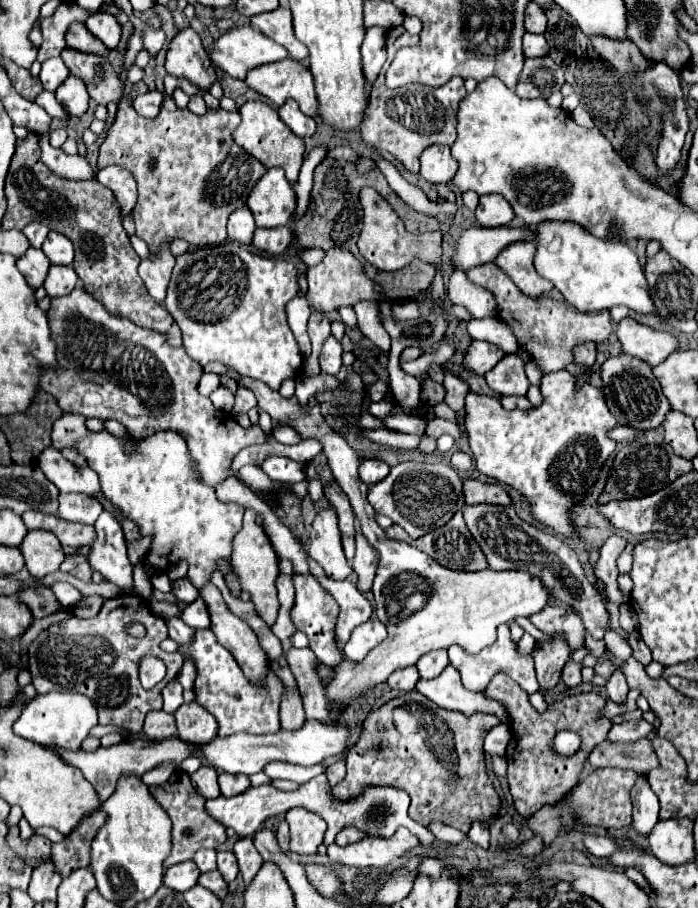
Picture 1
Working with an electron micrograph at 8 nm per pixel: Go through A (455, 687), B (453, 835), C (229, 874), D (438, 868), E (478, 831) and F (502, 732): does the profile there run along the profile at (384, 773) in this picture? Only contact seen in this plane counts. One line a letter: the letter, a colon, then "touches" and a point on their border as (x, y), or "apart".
A: touches (456, 710)
B: touches (448, 825)
C: apart
D: apart
E: touches (473, 823)
F: touches (486, 734)

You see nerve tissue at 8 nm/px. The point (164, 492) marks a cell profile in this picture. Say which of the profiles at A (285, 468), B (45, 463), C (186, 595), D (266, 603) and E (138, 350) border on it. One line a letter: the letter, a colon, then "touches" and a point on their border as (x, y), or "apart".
A: apart
B: touches (98, 478)
C: touches (191, 583)
D: touches (237, 533)
E: touches (187, 450)

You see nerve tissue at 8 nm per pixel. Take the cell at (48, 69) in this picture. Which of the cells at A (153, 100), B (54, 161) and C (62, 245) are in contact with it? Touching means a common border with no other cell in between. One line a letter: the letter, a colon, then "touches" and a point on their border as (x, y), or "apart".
A: apart
B: apart
C: apart

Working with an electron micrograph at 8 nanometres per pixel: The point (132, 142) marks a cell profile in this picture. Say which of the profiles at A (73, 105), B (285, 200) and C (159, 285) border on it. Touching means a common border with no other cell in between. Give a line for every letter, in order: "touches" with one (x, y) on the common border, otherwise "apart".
A: apart
B: touches (254, 186)
C: touches (160, 248)

